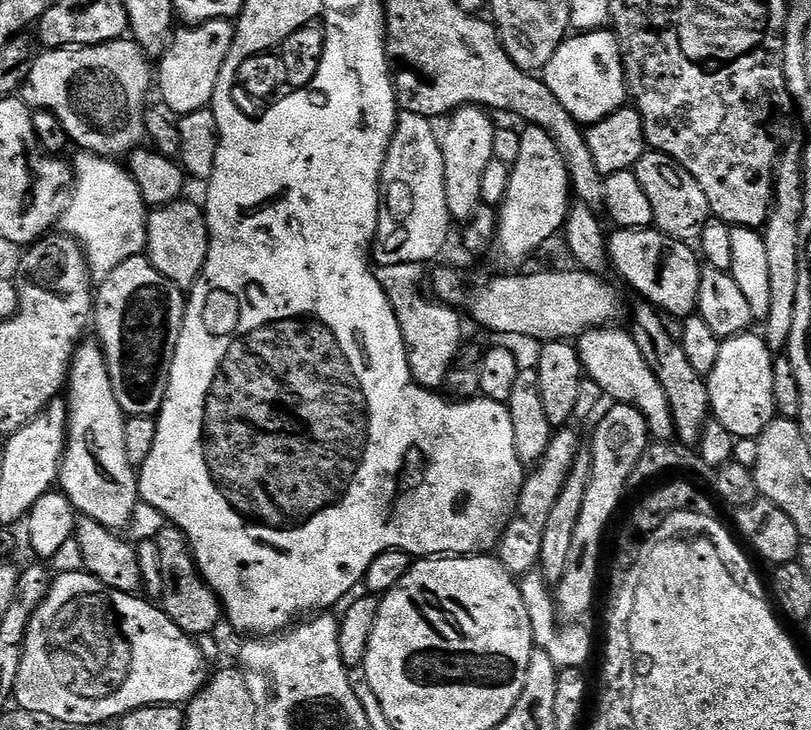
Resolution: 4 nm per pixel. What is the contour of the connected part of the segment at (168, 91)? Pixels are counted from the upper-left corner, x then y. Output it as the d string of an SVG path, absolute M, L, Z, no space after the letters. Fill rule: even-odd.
M211 20L205 24L184 26L173 35L168 49L158 60L158 92L160 88L163 107L169 113L181 117L211 105L218 86L218 74L222 74L222 66L226 66L235 37L232 20Z

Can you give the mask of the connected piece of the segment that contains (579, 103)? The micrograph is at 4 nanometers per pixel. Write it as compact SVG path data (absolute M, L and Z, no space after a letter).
M608 28L567 37L558 50L554 50L554 58L546 62L542 73L544 84L550 86L554 98L558 98L566 112L581 126L597 124L625 107L630 93L624 78L620 40L615 31Z

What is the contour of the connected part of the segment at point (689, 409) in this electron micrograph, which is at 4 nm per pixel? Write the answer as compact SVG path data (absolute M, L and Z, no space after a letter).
M640 302L632 312L630 331L634 342L638 342L638 350L642 350L642 358L646 358L658 382L662 382L662 390L666 390L666 402L670 402L670 414L676 427L675 439L681 440L681 445L696 446L699 445L702 430L710 419L708 385L705 377L700 376L698 370L694 370L694 366L690 366L679 339L673 333L672 336L668 333L663 319L665 320L665 317L653 305Z

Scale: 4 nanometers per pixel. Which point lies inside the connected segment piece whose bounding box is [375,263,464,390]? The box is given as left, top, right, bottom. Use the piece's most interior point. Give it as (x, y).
(432, 331)

